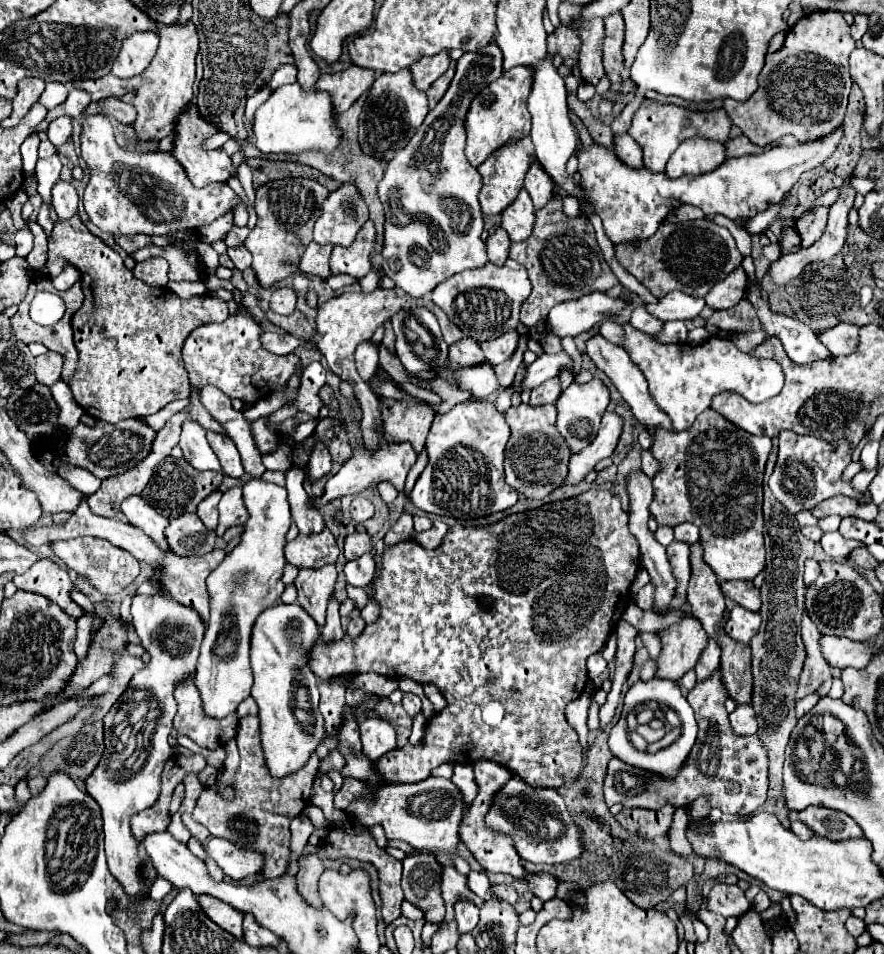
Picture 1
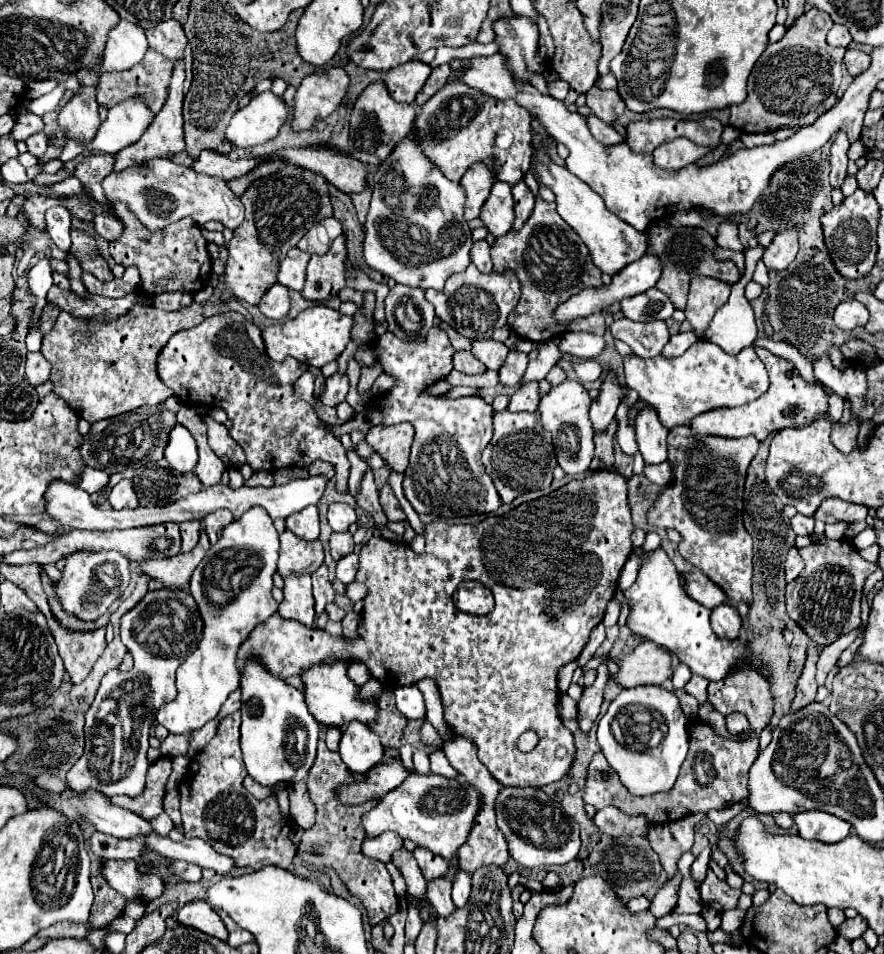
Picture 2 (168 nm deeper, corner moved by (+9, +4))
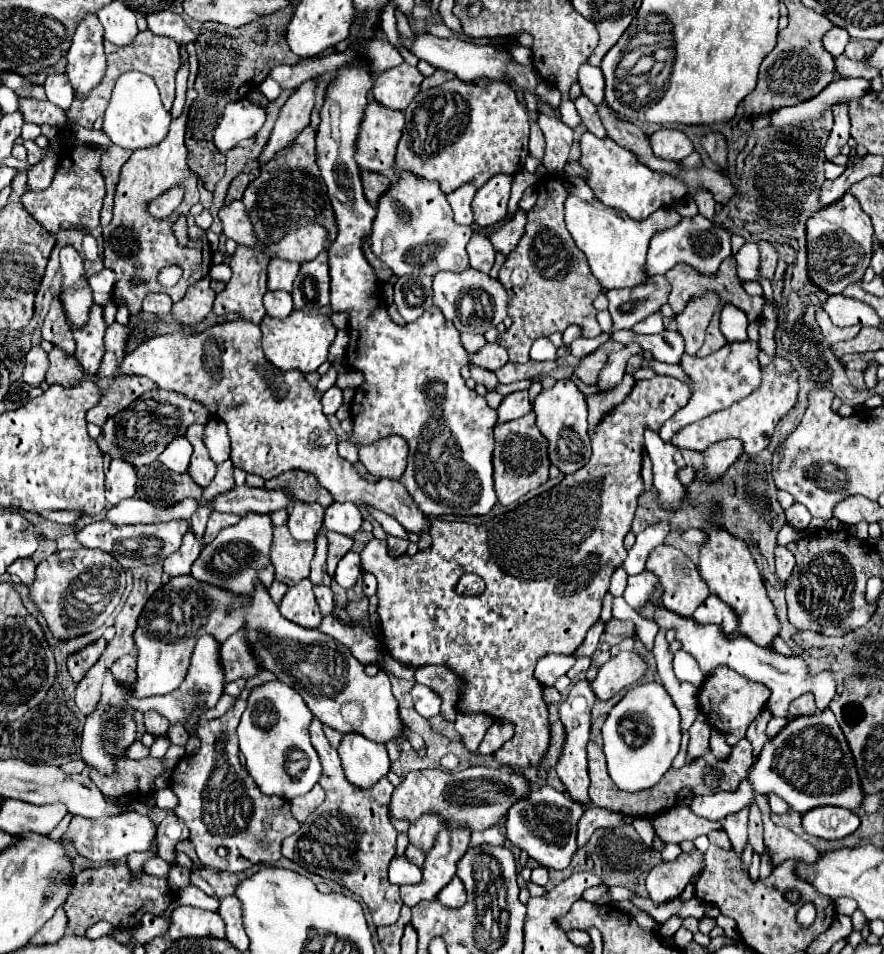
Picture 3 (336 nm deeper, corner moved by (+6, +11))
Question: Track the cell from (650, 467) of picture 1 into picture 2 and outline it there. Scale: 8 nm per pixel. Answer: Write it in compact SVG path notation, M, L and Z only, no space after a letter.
M669 462L645 466L645 476L649 480L653 480L653 484L657 484L657 486L669 486L673 482L673 468Z

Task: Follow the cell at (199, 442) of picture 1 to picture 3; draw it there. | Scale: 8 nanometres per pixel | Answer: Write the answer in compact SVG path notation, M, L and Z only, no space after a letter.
M176 437L158 457L168 469L176 471L176 473L184 473L188 469L190 457L192 457L192 445L186 437Z

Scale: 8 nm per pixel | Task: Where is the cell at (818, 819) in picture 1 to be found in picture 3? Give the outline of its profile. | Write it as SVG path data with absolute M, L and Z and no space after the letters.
M816 807L802 815L802 829L822 839L848 837L858 829L858 825L858 815L844 807Z

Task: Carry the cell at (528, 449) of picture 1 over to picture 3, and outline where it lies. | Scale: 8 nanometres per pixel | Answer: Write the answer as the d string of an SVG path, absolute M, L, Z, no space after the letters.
M530 411L520 419L512 419L494 427L494 489L502 505L514 503L524 493L548 481L548 439L536 427L536 413Z

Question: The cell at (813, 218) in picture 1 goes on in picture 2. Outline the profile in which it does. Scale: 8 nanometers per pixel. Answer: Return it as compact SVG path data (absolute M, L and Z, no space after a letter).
M787 228L783 232L779 232L773 242L765 248L763 252L763 264L767 266L767 270L785 270L793 260L795 254L799 250L797 244L797 230Z

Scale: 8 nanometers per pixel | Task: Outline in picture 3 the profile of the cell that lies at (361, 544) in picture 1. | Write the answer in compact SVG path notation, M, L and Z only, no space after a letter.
M328 531L328 573L334 575L338 561L352 549L354 539L336 531Z

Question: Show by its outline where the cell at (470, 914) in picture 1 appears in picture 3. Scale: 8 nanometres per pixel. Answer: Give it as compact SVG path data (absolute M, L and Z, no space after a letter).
M444 827L440 831L440 837L436 839L436 845L432 853L428 853L424 863L424 877L416 885L402 885L400 897L408 907L418 905L422 899L436 901L438 893L454 879L456 865L460 857L468 851L470 833L468 829L448 829Z

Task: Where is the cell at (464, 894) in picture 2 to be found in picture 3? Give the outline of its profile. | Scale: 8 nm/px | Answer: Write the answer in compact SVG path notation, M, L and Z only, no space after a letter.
M454 877L454 879L446 885L446 889L440 893L438 901L440 901L442 905L446 905L446 907L462 907L464 901L466 901L464 883L462 883L458 877Z

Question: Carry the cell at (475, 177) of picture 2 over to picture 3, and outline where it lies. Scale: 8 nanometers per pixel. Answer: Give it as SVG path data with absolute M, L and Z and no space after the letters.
M464 183L456 191L448 195L448 203L454 211L454 221L460 225L472 225L474 223L474 213L472 213L472 201L476 195L476 187L472 183Z

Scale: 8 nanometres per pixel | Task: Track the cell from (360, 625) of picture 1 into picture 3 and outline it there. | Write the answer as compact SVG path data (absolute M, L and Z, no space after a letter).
M314 585L314 595L316 595L316 601L320 605L320 611L324 615L332 615L332 609L334 609L332 589L330 587L324 587L324 585Z

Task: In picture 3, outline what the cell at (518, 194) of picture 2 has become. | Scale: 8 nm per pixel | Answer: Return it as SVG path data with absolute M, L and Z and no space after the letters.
M518 207L514 217L508 223L504 223L504 227L500 227L500 231L490 235L494 249L508 255L516 247L520 237L524 235L524 227L526 227L526 211Z

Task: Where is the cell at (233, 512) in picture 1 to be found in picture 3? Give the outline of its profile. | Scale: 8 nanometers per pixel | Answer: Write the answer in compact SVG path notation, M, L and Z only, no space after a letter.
M212 511L210 519L208 519L208 527L206 527L206 533L202 537L204 543L210 543L216 539L216 535L228 527L228 525L234 525L236 521L240 521L240 517L236 517L234 513L218 513L218 511Z

